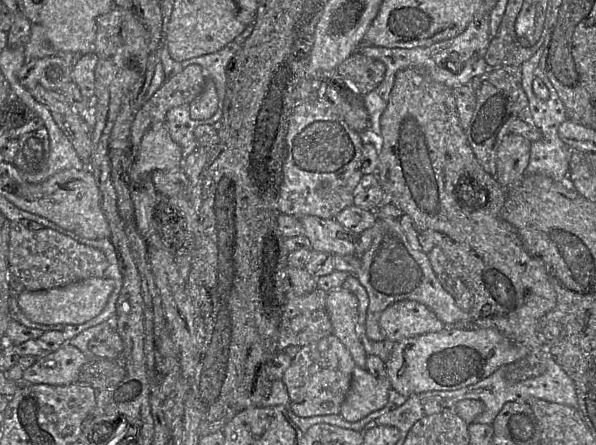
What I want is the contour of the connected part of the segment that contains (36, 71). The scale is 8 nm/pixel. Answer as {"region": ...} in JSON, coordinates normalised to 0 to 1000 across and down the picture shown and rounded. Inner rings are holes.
{"region":[[[82,126],[44,139],[32,157],[29,175],[45,200],[69,191],[81,202],[102,204],[111,189],[121,184],[121,155],[102,128]]]}

